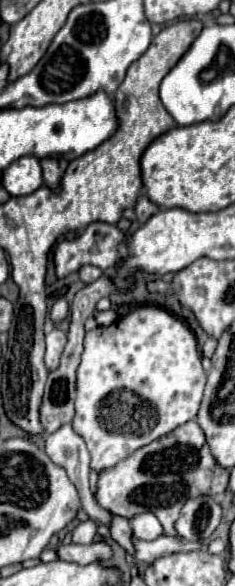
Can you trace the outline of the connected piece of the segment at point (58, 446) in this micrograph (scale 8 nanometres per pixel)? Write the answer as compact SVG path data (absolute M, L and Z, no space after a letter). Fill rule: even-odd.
M64 424L56 432L46 436L46 454L54 464L62 466L68 472L68 478L76 484L84 512L92 520L100 520L110 526L110 514L98 506L90 492L90 455L82 436L78 436L72 424Z

